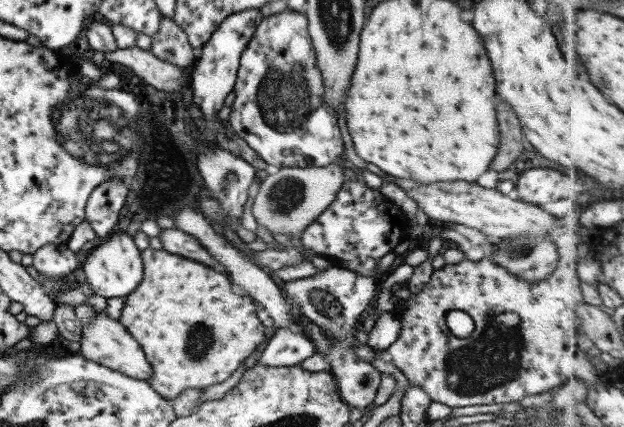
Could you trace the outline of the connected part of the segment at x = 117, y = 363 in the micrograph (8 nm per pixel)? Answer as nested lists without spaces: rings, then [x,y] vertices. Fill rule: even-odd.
[[[94,310],[94,312],[93,319],[82,324],[82,334],[78,340],[80,355],[110,370],[125,374],[128,378],[150,382],[150,376],[153,376],[152,369],[150,369],[150,363],[146,361],[140,345],[128,334],[128,330],[118,320],[109,318],[104,310]]]

